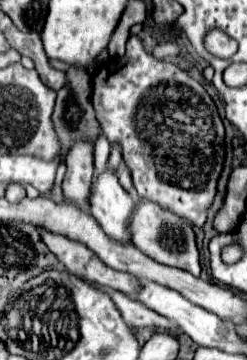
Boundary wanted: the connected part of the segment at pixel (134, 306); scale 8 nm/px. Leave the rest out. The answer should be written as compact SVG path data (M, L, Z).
M86 281L86 283L90 283L96 289L104 291L114 301L114 305L120 309L122 319L126 321L128 327L136 325L136 327L156 327L156 329L162 329L162 331L176 331L176 327L174 327L172 321L166 321L166 317L154 313L152 309L144 307L136 299L130 299L126 293L120 293L120 291L110 289L110 287L102 287L102 285L92 283L92 281Z

